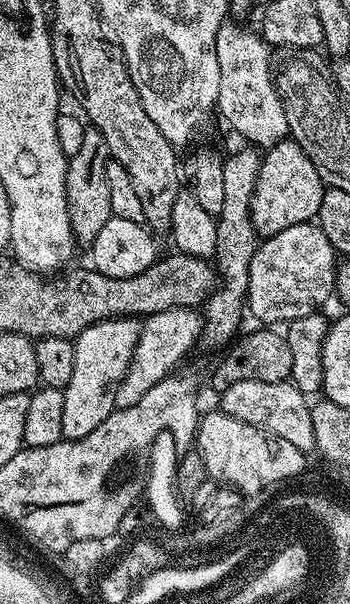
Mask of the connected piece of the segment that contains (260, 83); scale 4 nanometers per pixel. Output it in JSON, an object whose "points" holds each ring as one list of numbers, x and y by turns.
{"points":[[224,24,217,32,217,64,221,64,221,88,217,103,218,113,223,113,228,124,250,145,256,148,275,148,289,135,285,108,279,99,273,77,273,62,266,42,258,33,245,30,243,25]]}

